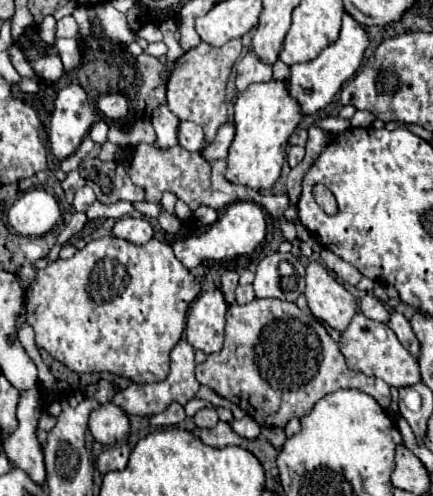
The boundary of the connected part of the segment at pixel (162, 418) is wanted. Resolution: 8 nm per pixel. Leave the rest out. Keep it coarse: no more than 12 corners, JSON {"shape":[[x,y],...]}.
{"shape":[[171,403],[165,411],[151,417],[155,427],[183,423],[183,405]]}

